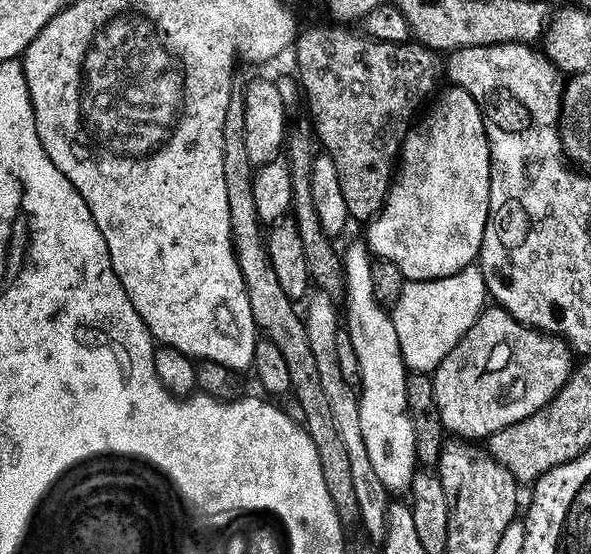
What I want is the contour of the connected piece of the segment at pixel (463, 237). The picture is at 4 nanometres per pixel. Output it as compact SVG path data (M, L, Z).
M450 87L444 93L437 98L438 106L430 117L431 125L426 129L426 137L405 150L404 168L397 174L385 209L368 225L371 254L391 261L406 276L407 282L439 281L471 268L479 260L490 222L492 168L487 120L476 99L472 99L466 89Z

